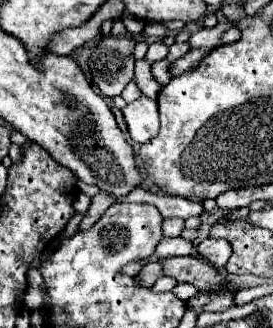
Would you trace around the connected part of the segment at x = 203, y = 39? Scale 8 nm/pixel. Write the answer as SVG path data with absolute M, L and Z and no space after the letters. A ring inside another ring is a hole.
M219 22L213 28L201 28L199 32L195 32L189 40L191 48L215 48L221 44L221 36L225 30L229 30L235 24L227 24L227 22Z

